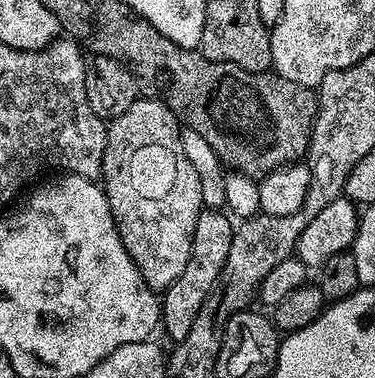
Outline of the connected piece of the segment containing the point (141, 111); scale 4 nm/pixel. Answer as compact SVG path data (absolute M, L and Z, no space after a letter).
M146 97L136 98L135 103L129 105L129 109L125 109L125 113L110 120L101 188L109 201L109 209L115 218L119 236L133 265L137 265L141 277L150 285L152 292L166 291L169 285L173 285L173 281L177 281L177 277L181 277L185 270L185 261L189 261L193 229L197 225L200 211L204 210L204 205L197 169L189 165L189 157L185 157L181 145L180 120L162 101Z

